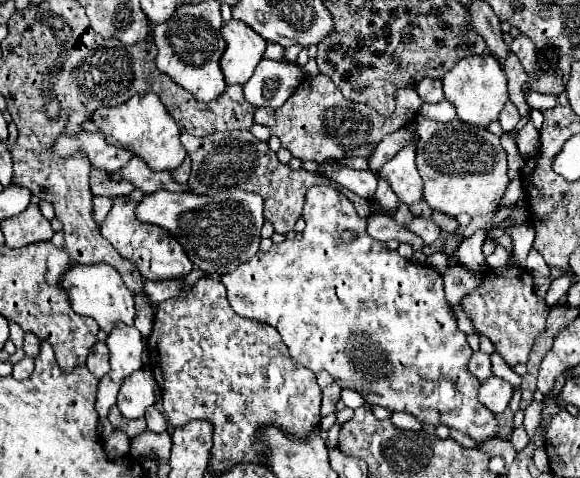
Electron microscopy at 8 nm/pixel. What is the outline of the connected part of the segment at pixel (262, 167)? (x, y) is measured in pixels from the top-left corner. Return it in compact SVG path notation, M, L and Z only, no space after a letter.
M247 130L215 132L205 138L181 134L181 142L193 162L191 176L187 182L191 192L213 194L229 188L257 192L265 200L265 220L269 220L275 226L275 232L279 234L287 234L289 230L293 230L297 218L301 216L307 186L325 184L325 176L319 176L317 172L307 172L305 168L291 170L289 164L279 162L275 152L269 150L267 142L257 140Z

